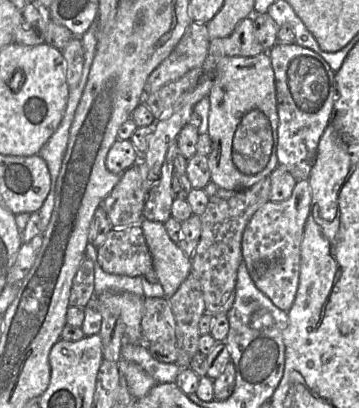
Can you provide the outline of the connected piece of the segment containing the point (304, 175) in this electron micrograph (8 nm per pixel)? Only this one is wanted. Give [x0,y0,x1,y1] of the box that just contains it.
[268,43,336,181]

